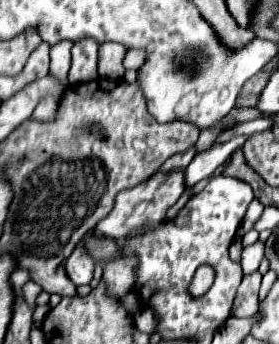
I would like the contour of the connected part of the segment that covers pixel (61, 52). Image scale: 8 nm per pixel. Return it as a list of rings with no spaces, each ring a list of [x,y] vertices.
[[[59,41],[51,45],[51,73],[67,81],[67,71],[71,65],[71,47],[73,41]]]

